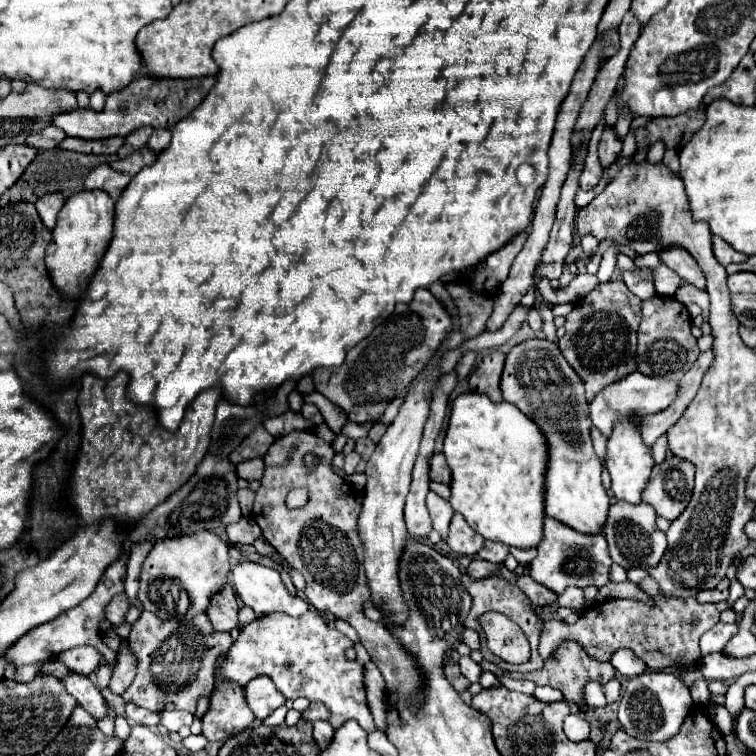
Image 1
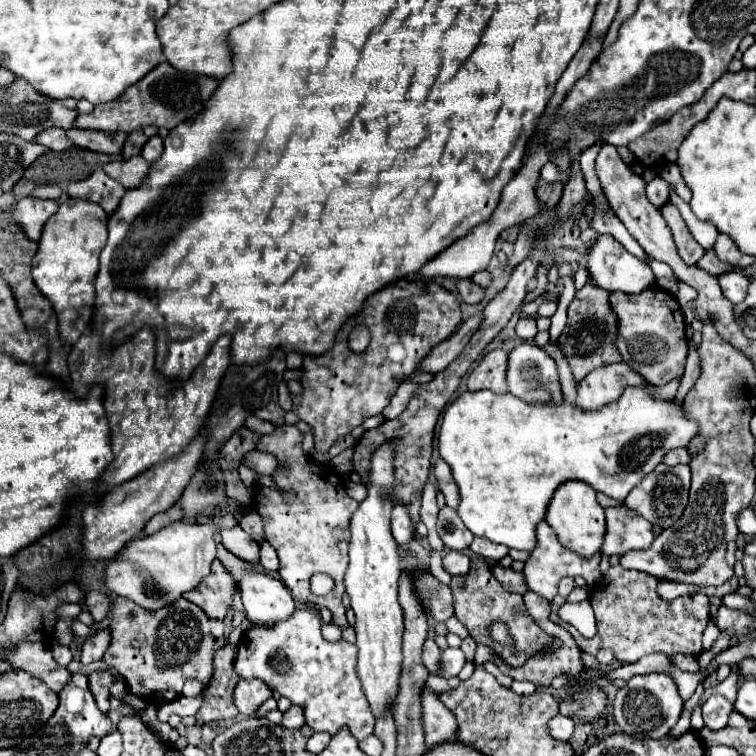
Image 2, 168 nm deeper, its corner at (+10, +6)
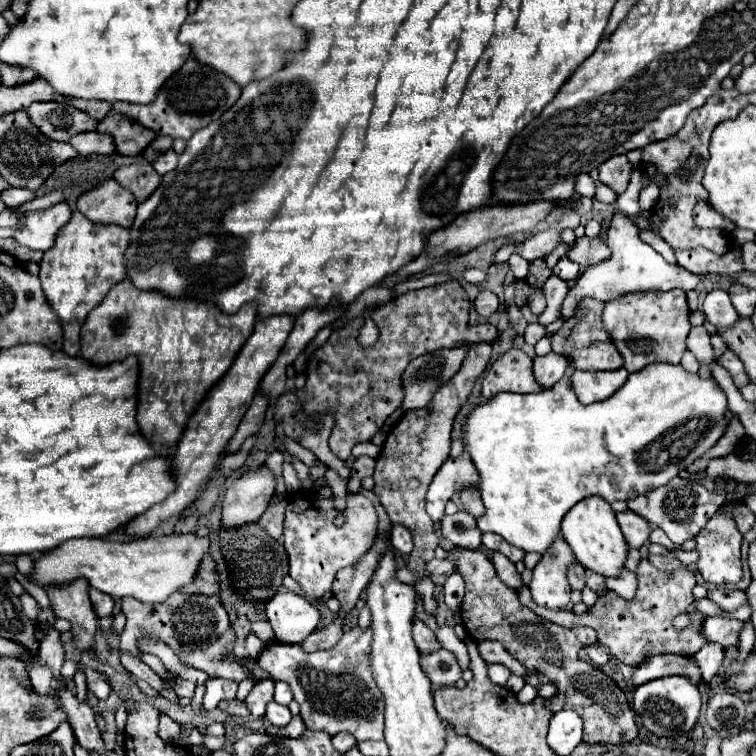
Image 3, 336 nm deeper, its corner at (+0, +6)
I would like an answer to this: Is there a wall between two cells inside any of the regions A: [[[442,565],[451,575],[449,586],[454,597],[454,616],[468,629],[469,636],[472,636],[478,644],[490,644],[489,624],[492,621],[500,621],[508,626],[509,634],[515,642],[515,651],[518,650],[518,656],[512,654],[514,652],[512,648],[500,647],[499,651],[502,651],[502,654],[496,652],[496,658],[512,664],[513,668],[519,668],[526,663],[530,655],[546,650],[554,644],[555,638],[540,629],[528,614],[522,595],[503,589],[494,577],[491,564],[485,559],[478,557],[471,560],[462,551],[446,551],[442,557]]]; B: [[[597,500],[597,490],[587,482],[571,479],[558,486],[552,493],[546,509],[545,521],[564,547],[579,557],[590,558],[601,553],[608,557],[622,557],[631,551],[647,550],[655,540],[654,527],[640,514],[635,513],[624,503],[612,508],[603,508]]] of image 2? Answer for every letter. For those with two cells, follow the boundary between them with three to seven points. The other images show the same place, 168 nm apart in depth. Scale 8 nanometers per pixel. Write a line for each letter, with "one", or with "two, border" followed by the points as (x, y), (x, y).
A: two, border (471, 560), (467, 572), (451, 577)
B: two, border (605, 508), (605, 532), (602, 538), (601, 552)

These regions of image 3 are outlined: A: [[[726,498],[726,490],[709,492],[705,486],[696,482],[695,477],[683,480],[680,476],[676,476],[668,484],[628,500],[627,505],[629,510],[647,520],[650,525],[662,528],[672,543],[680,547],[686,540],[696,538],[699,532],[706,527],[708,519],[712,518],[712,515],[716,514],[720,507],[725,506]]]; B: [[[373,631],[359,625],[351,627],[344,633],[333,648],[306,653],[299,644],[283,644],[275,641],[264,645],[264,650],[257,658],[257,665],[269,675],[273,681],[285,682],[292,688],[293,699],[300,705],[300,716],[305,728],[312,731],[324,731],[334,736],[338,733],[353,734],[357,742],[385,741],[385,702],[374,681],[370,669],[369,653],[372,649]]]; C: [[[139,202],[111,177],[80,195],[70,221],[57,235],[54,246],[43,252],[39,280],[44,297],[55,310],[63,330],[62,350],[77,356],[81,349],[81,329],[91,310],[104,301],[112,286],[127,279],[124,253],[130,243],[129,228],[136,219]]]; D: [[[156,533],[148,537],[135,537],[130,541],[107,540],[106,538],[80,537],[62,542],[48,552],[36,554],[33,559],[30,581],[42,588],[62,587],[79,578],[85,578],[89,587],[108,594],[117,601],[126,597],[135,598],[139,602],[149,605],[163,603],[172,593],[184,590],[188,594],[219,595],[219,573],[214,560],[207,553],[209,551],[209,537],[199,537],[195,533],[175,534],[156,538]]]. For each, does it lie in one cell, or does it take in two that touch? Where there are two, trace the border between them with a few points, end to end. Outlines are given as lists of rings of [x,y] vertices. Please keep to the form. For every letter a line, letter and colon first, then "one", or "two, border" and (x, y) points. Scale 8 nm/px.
A: one
B: one
C: two, border (75, 210), (96, 224), (115, 224), (128, 228)
D: two, border (206, 552), (199, 561), (195, 575), (184, 589)

